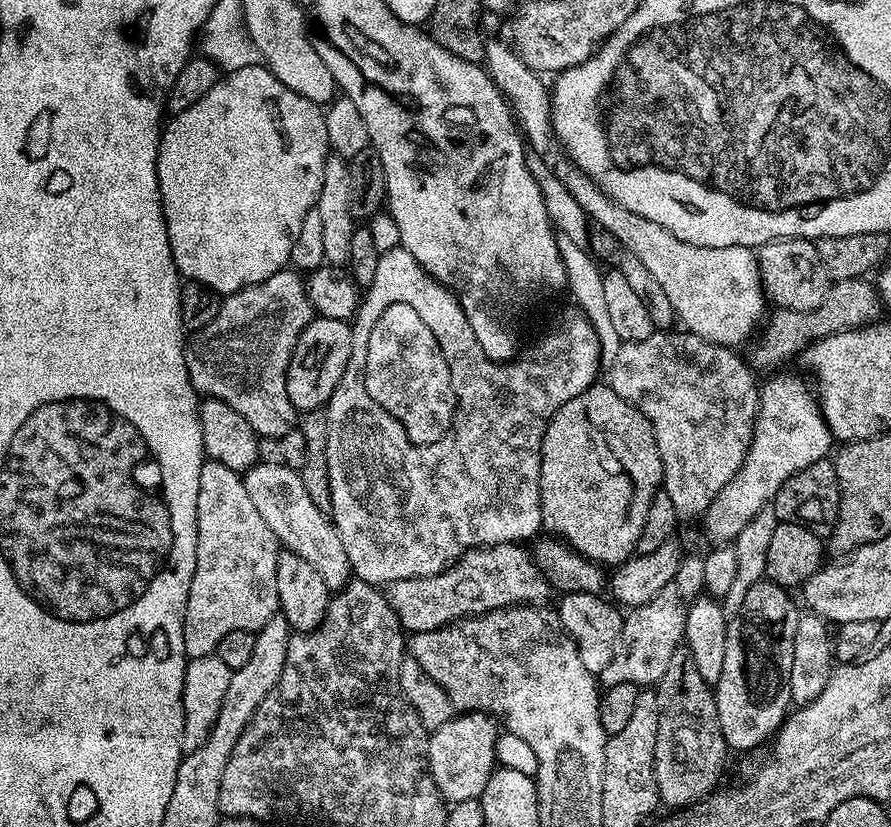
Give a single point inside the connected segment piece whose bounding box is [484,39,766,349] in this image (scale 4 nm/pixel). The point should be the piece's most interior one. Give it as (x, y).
(716, 292)

